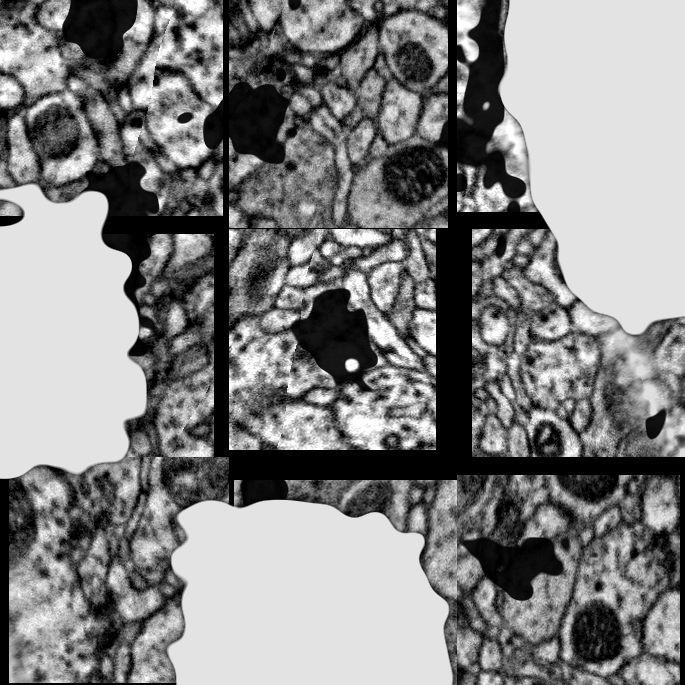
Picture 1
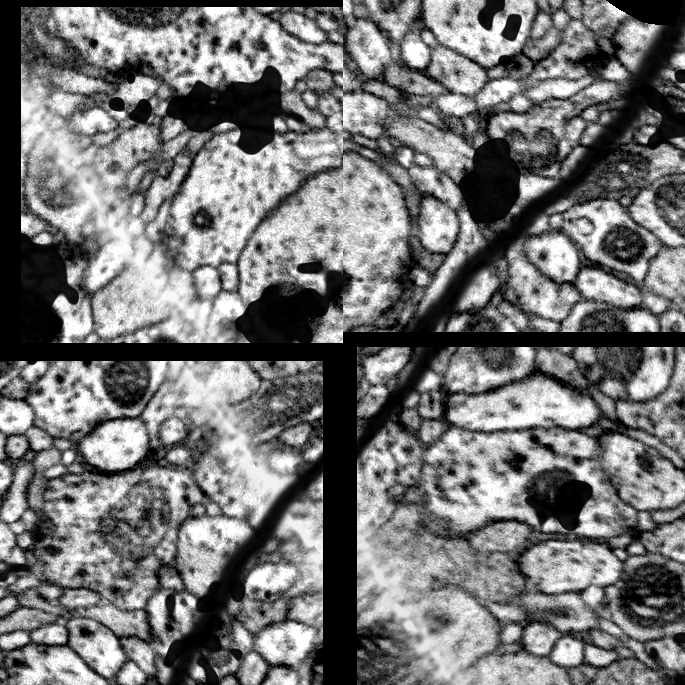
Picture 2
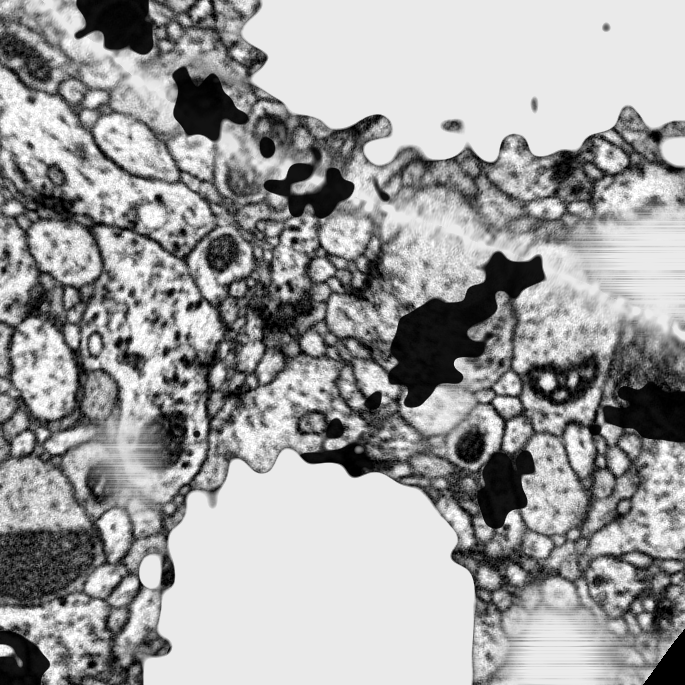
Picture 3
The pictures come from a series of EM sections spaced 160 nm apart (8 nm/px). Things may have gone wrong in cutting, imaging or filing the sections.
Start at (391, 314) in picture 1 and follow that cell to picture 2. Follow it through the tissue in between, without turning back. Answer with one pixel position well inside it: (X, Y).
(26, 618)

